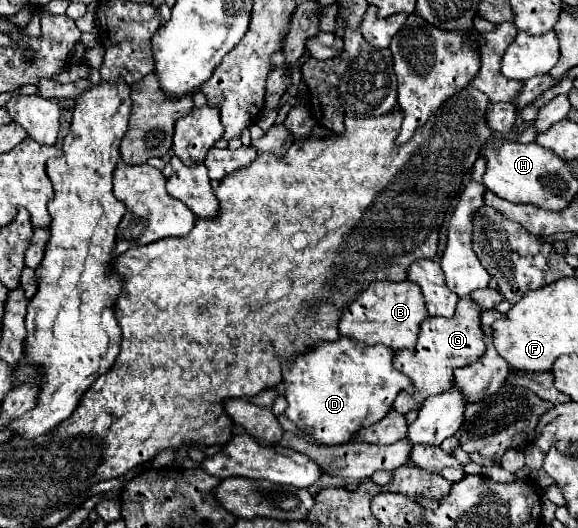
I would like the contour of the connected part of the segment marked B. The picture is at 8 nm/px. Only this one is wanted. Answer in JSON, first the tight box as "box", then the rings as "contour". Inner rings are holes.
{"box":[340,281,428,351],"contour":[[[372,281],[360,297],[350,305],[350,309],[344,311],[340,319],[340,333],[358,341],[364,341],[368,345],[386,345],[394,351],[408,349],[416,343],[420,323],[428,317],[428,311],[424,309],[424,297],[420,293],[420,287],[412,281]]]}

